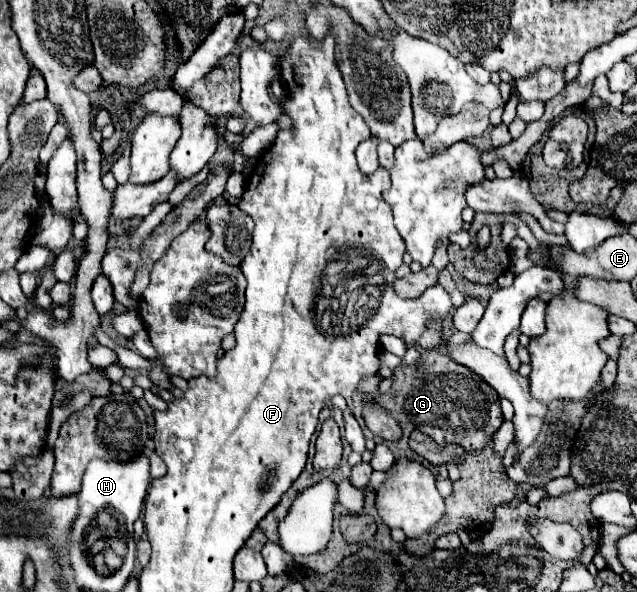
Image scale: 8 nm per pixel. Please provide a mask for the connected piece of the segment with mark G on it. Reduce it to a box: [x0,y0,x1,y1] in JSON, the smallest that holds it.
[352,352,504,460]

